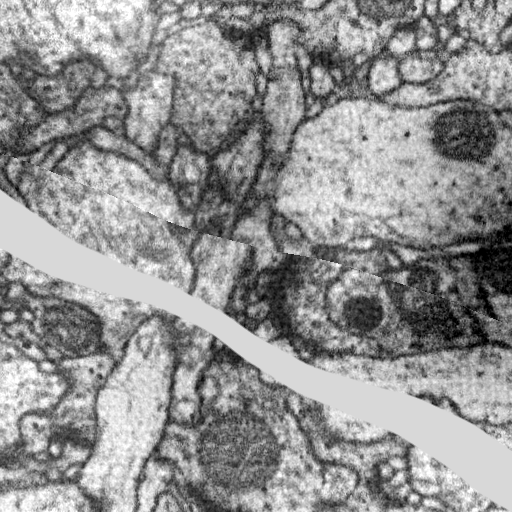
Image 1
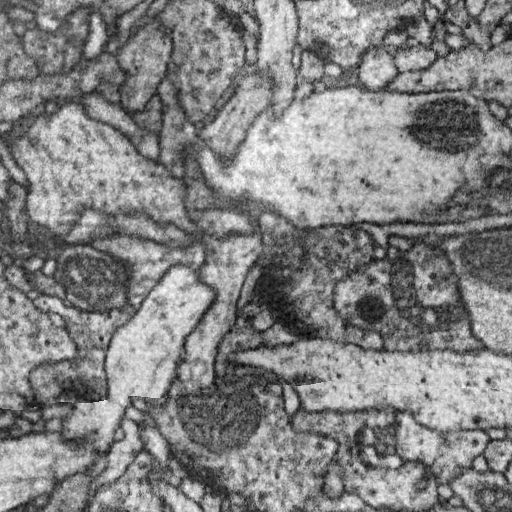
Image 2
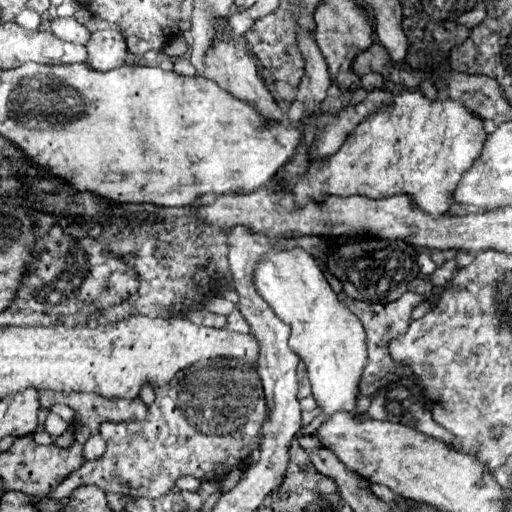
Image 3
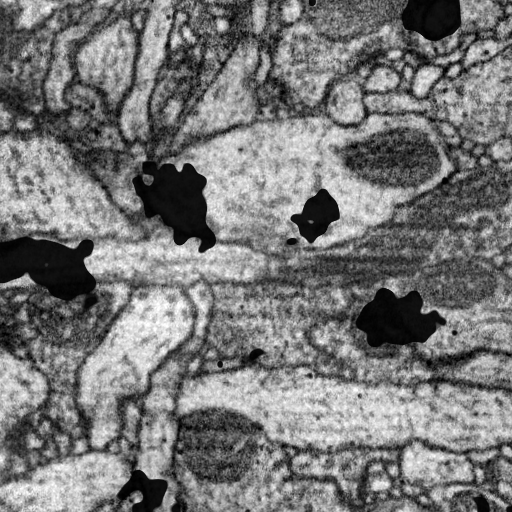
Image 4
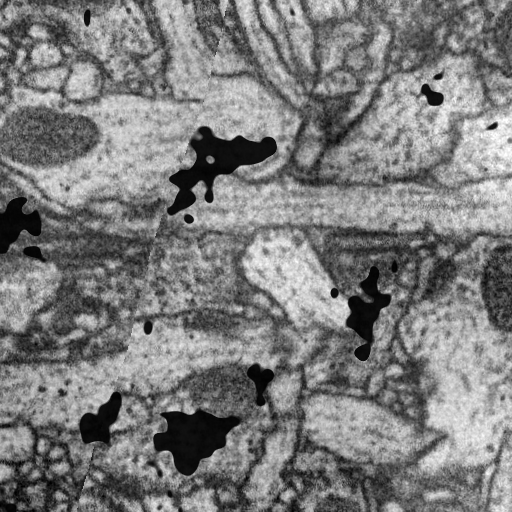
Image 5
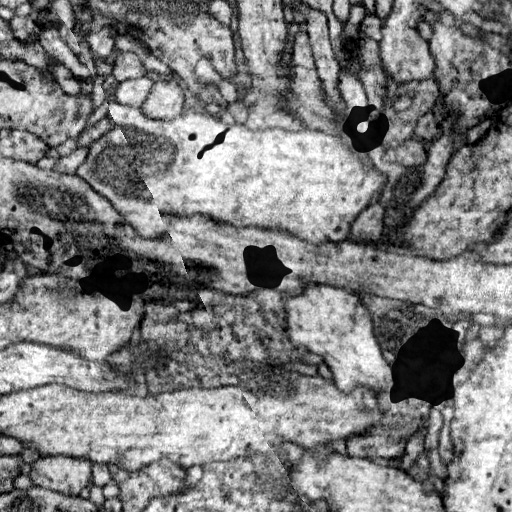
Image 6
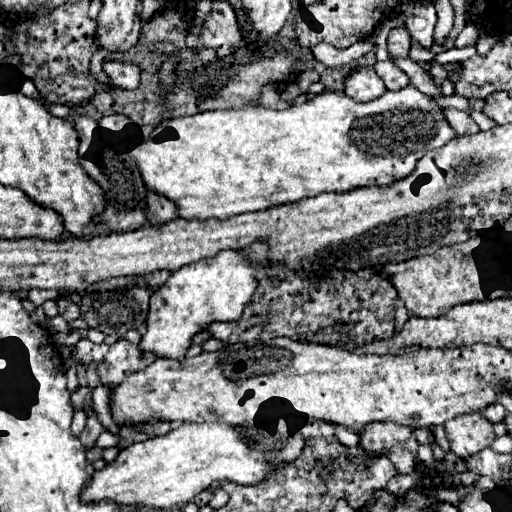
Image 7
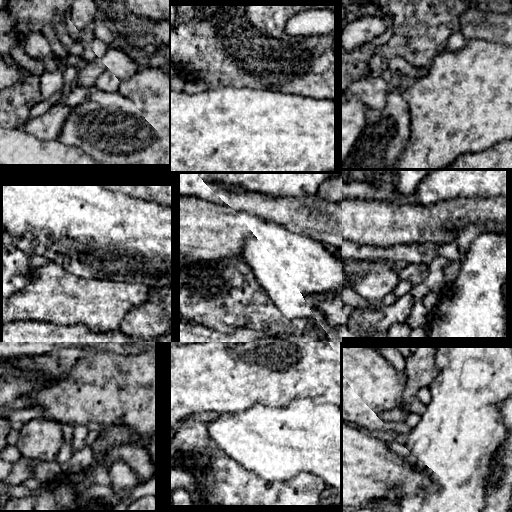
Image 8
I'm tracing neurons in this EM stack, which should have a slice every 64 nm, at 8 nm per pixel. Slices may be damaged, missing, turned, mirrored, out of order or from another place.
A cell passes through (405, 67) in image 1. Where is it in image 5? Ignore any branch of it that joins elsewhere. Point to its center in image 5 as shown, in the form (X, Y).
(43, 55)

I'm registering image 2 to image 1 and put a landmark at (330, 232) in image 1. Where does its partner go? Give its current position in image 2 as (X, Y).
(312, 216)

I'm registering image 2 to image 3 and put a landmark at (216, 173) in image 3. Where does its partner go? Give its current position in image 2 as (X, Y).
(265, 189)

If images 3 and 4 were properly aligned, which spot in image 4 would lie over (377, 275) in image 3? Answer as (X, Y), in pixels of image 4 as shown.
(64, 318)

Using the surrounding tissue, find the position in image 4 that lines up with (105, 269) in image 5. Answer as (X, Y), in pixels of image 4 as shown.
(328, 291)

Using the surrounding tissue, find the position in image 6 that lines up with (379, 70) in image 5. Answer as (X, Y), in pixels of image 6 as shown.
(451, 146)

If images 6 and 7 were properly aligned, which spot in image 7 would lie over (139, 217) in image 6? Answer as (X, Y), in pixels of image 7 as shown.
(396, 177)

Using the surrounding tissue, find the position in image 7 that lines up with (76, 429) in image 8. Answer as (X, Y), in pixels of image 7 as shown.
(432, 424)

